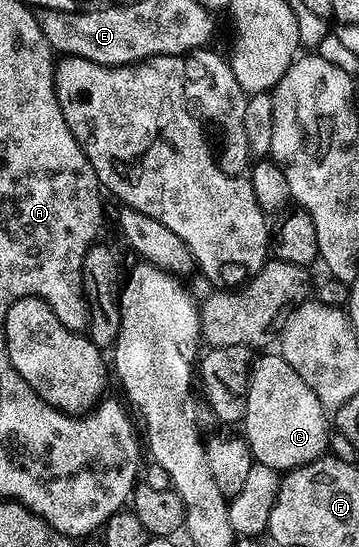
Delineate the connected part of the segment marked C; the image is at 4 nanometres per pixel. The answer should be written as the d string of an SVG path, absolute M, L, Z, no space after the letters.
M279 353L264 355L255 360L252 380L242 420L243 438L247 439L252 458L281 473L304 467L321 458L330 447L330 415L318 401L314 389L290 369Z

